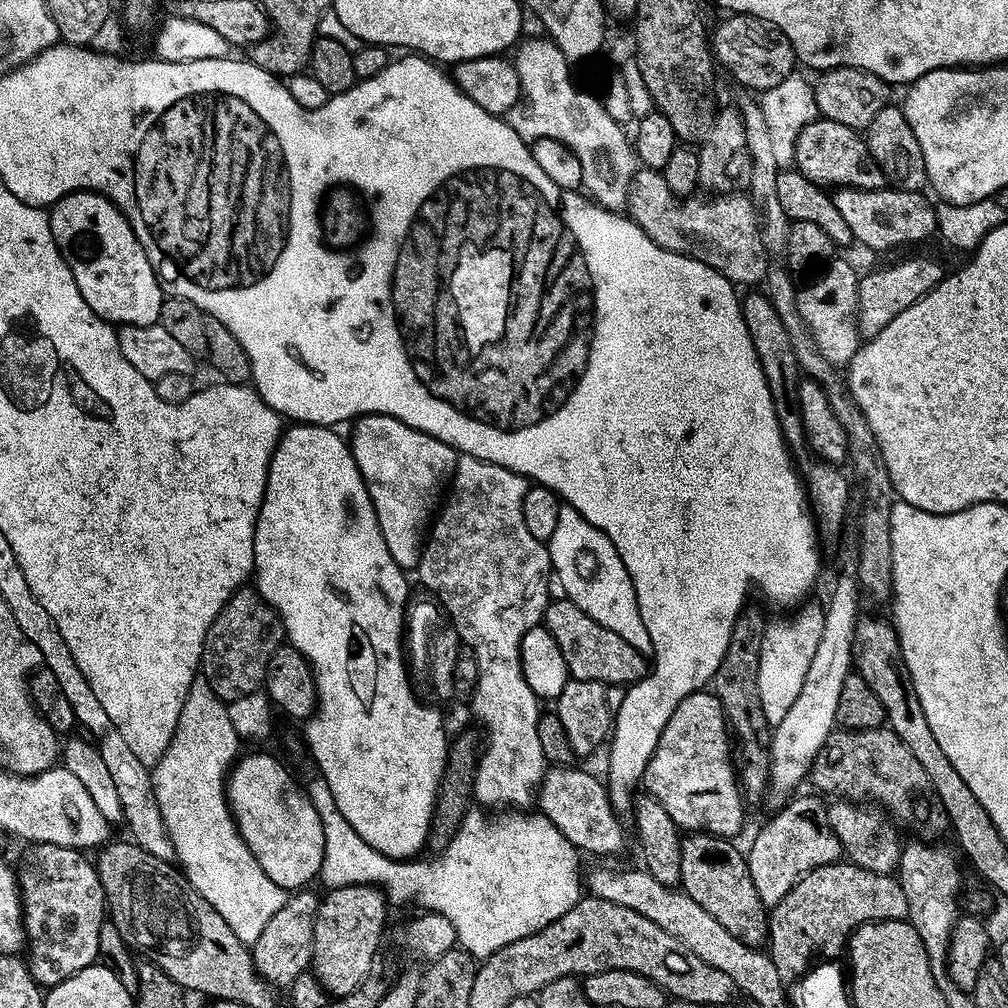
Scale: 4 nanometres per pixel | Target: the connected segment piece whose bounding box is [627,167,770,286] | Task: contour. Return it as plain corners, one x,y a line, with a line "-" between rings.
641,167
628,187
627,215
659,248
688,256
721,272
733,285
763,285
770,273
770,259
760,233
762,216
747,195
680,199
671,192
663,171

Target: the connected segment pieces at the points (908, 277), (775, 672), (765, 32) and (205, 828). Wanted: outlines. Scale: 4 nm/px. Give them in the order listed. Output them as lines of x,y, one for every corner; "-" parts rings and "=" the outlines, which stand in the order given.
916,256
913,260
904,260
901,264
892,264
889,268
880,268
870,276
865,275
860,281
860,335
871,338
882,334
894,318
902,318
922,298
946,279
946,271
936,260
928,256
=
816,606
807,608
800,610
800,618
790,622
771,623
764,635
762,661
759,663
759,698
765,723
774,728
781,724
798,700
825,632
825,611
=
734,14
726,19
728,20
716,32
713,31
712,52
717,63
728,68
744,87
763,94
795,75
798,68
796,51
781,31
752,15
=
197,678
188,700
182,706
172,744
151,769
151,774
154,794
162,810
166,830
174,842
176,860
183,875
187,876
192,888
202,894
202,898
206,898
206,902
210,902
210,906
222,914
222,918
226,918
230,930
238,934
243,944
254,946
258,938
262,938
266,926
270,926
274,914
284,909
286,892
268,877
266,870
262,870
250,846
240,837
240,829
236,826
236,818
228,803
228,782
234,765
241,759
240,747
242,741
230,721
227,703
217,698
207,680

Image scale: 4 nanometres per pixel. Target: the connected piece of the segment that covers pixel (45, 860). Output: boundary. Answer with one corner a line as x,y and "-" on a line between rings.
32,844
28,857
24,860
24,869
19,869
20,895
23,897
23,921
26,944
31,950
30,971
32,979
45,989
57,988
82,970
93,967
101,959
100,943
102,930
109,911
108,897
96,872
95,863
87,860
83,851
75,848
63,848
57,844

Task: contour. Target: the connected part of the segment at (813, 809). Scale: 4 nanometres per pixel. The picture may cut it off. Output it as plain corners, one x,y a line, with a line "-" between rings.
814,796
797,798
789,801
790,804
763,828
748,850
746,859
751,880
759,892
761,903
769,908
780,905
786,894
805,876
816,869
839,863
844,856
840,839
826,828
829,825
827,805
822,805

